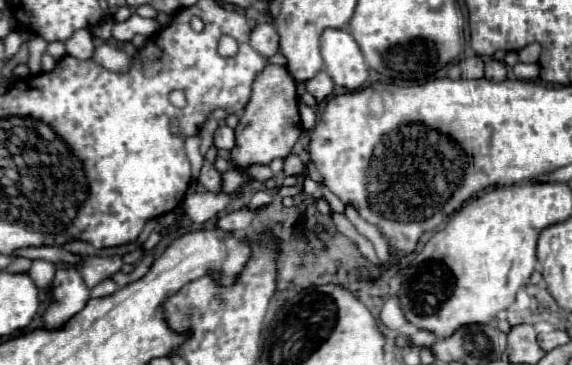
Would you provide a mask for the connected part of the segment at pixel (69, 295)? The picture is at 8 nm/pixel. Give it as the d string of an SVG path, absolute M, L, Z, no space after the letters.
M57 268L53 280L53 302L43 314L45 328L59 328L59 324L65 324L75 312L85 308L89 298L89 288L77 268Z

